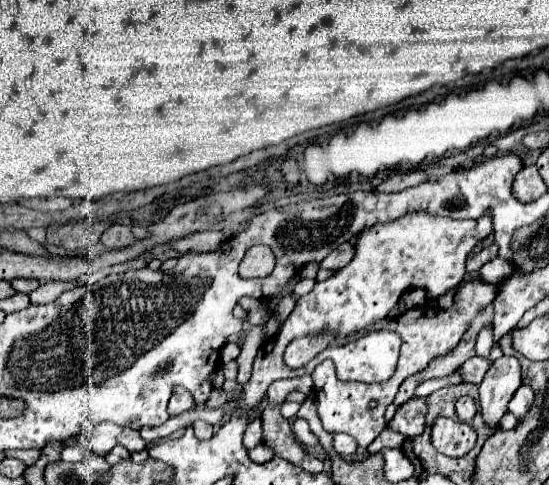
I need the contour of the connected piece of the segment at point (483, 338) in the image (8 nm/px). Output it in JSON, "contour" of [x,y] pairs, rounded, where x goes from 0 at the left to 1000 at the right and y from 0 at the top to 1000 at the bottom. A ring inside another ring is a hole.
{"contour":[[[887,672],[872,685],[869,693],[869,734],[880,734],[880,738],[891,738],[891,722],[898,713],[898,676]]]}

